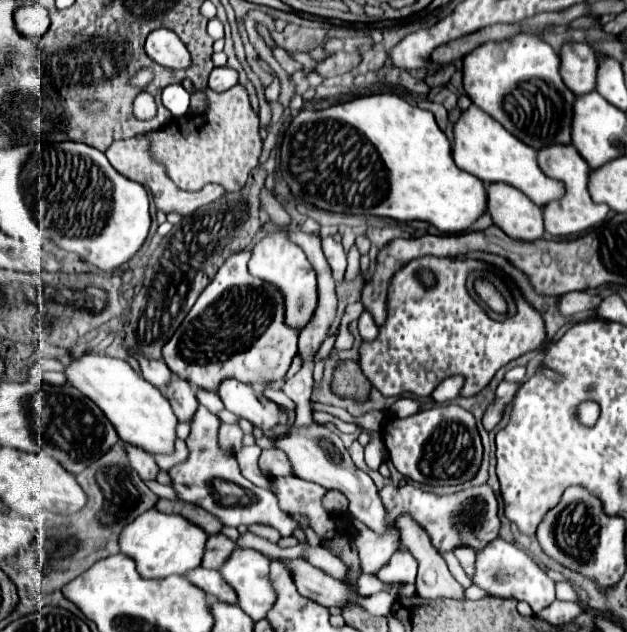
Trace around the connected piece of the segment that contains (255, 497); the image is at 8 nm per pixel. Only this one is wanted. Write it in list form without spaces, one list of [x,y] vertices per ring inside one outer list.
[[[199,406],[195,412],[195,418],[191,418],[191,432],[185,440],[189,456],[185,462],[173,466],[169,470],[171,486],[177,494],[177,498],[191,502],[195,506],[201,506],[209,514],[215,514],[223,526],[239,526],[239,524],[269,524],[275,526],[281,536],[291,536],[293,528],[299,528],[297,522],[293,522],[277,504],[277,498],[255,484],[251,484],[243,474],[239,472],[237,460],[233,454],[227,454],[217,440],[219,432],[219,418],[211,414],[205,406]]]

